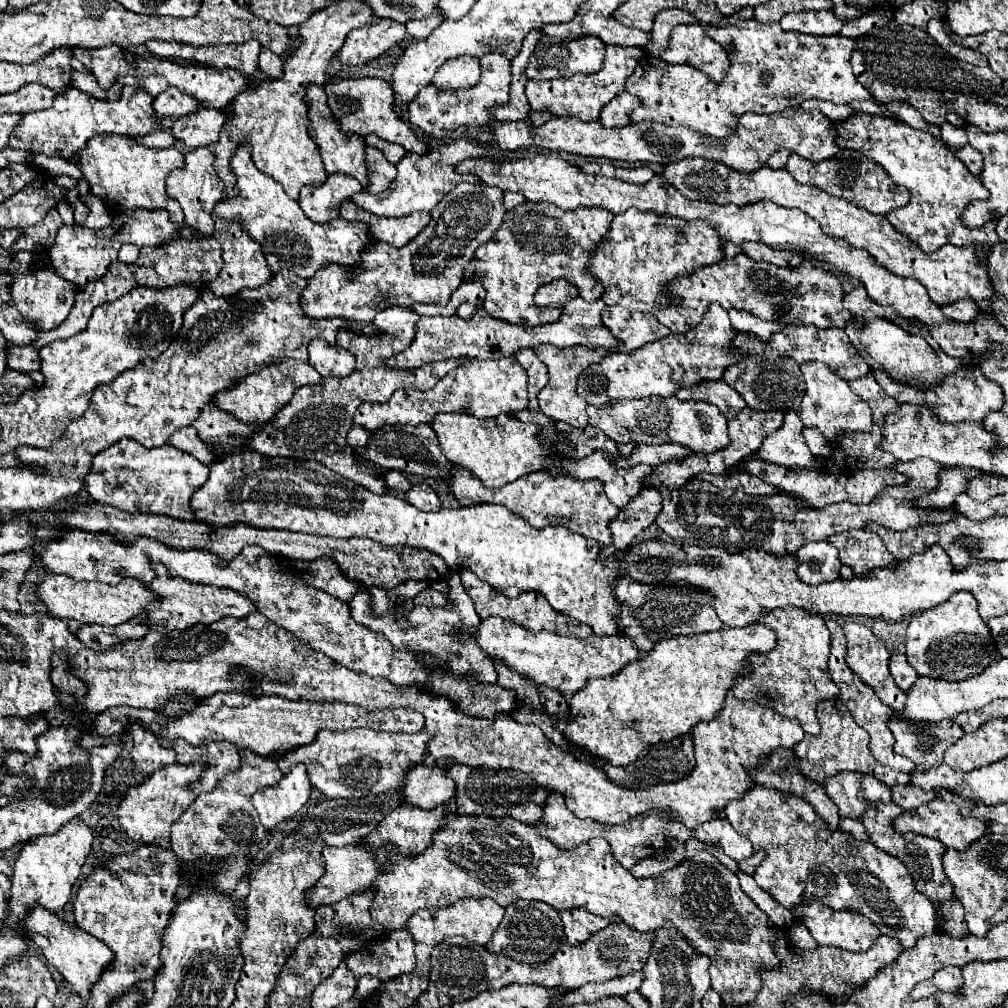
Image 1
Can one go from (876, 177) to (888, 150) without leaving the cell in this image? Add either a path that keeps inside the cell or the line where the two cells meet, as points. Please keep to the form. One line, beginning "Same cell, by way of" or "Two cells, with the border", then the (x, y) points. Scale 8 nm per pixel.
Two cells, with the border (846, 149), (857, 150), (857, 152), (873, 159), (879, 166), (882, 166), (895, 186), (909, 190), (910, 199)

